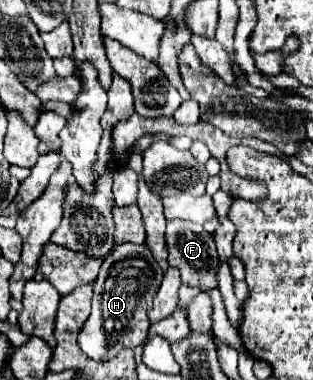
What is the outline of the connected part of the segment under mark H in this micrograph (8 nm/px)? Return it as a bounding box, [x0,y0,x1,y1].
[78,243,162,361]

